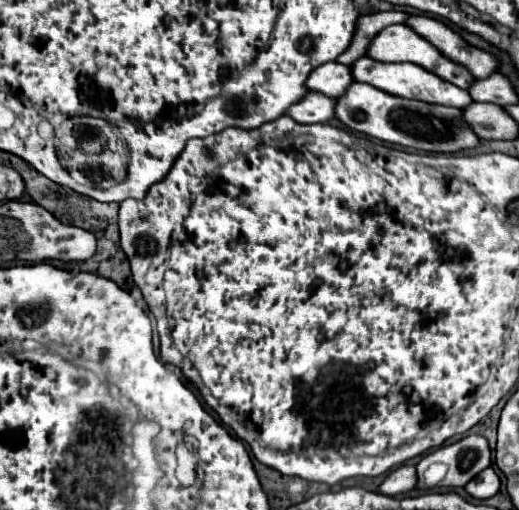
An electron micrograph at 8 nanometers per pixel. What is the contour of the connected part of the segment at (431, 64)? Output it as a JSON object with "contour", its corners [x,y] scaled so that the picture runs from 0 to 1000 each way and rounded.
{"contour":[[[759,47],[759,51],[740,55],[717,78],[717,86],[709,94],[709,110],[728,118],[728,122],[794,122],[794,125],[805,125],[805,129],[844,145],[852,157],[863,157],[863,161],[871,161],[894,176],[902,176],[902,165],[909,165],[909,157],[917,157],[913,149],[902,149],[898,133],[886,133],[886,125],[871,125],[871,118],[863,118],[859,110],[848,110],[848,102],[840,102],[840,94],[832,94],[832,86],[825,86],[825,78],[805,71],[805,63],[794,63],[794,55],[786,47]]]}

